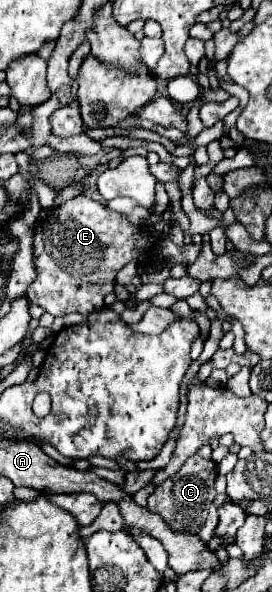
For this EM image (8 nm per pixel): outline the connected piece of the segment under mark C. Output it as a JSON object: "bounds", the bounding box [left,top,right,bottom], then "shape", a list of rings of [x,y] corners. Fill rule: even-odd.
{"bounds":[149,454,217,534],"shape":[[[199,454],[187,458],[187,462],[181,466],[177,474],[169,476],[153,490],[153,494],[149,496],[149,510],[153,514],[159,514],[171,530],[197,534],[197,530],[205,524],[209,506],[215,498],[213,490],[215,476],[217,476],[217,466],[211,460],[205,460]]]}

